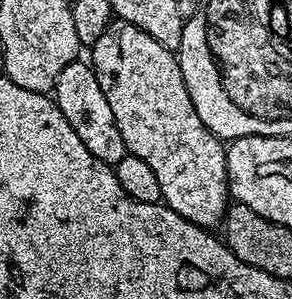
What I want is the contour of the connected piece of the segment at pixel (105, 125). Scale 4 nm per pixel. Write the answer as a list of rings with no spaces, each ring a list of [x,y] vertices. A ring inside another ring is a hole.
[[[84,60],[67,64],[67,68],[59,72],[59,80],[53,85],[52,93],[55,95],[59,112],[67,116],[67,124],[71,124],[75,136],[83,140],[87,152],[91,152],[95,160],[103,160],[109,166],[116,168],[119,160],[123,160],[127,152],[123,144],[123,132],[119,132],[119,124],[115,124],[111,104],[107,104],[107,96],[103,96],[103,88],[99,88],[99,80],[92,65]]]

